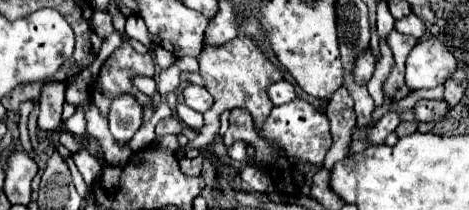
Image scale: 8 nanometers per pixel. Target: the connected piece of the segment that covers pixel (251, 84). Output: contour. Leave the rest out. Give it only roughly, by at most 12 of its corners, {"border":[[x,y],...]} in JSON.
{"border":[[250,36],[204,48],[200,74],[214,106],[186,150],[212,144],[224,110],[260,128],[266,88],[282,72]]}

